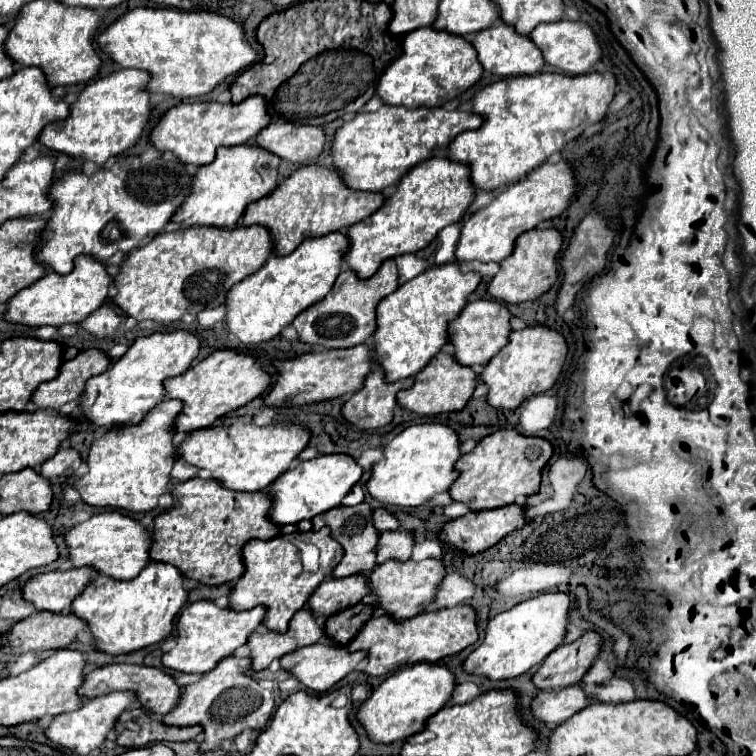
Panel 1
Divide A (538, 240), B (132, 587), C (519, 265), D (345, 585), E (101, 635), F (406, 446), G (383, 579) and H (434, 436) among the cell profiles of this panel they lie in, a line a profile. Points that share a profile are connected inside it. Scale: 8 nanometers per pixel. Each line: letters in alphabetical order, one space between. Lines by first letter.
A C
B E
D
F H
G

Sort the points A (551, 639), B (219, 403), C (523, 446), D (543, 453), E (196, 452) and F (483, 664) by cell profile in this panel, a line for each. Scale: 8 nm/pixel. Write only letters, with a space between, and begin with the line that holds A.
A F
B
C D
E

